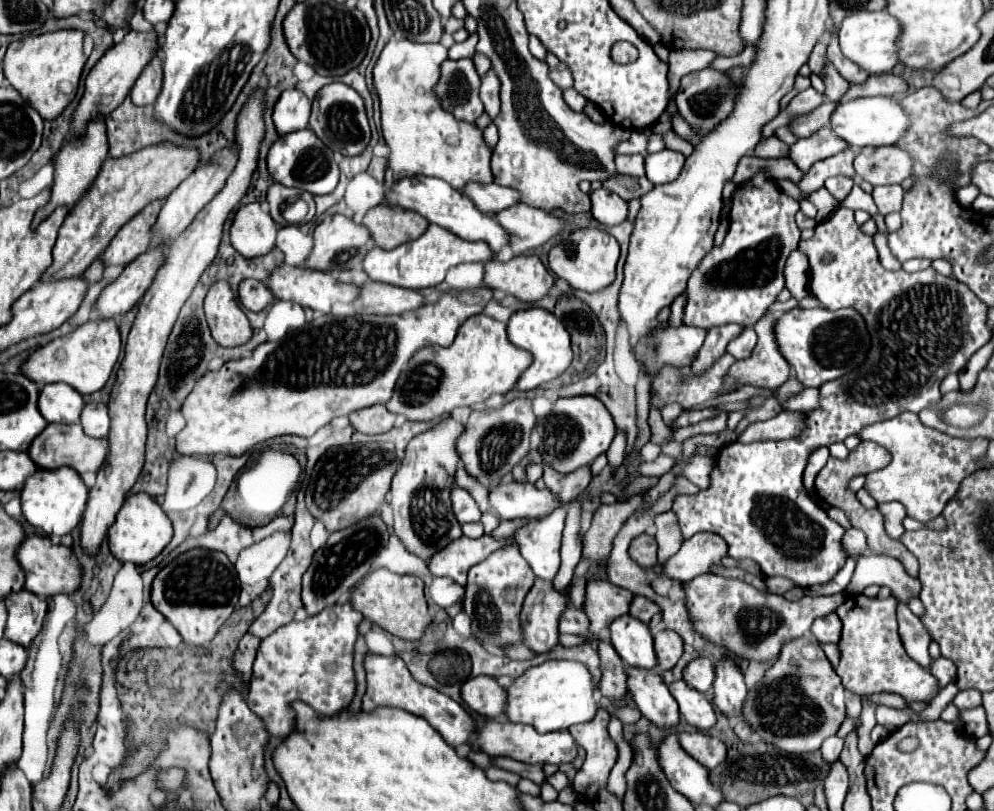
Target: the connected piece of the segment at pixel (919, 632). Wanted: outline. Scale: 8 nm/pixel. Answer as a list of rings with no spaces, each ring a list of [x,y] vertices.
[[[899,603],[897,607],[897,621],[899,621],[899,635],[905,645],[905,651],[911,659],[915,659],[919,665],[927,667],[931,665],[929,657],[929,645],[931,645],[931,635],[923,621],[911,613],[911,609],[905,603]]]

